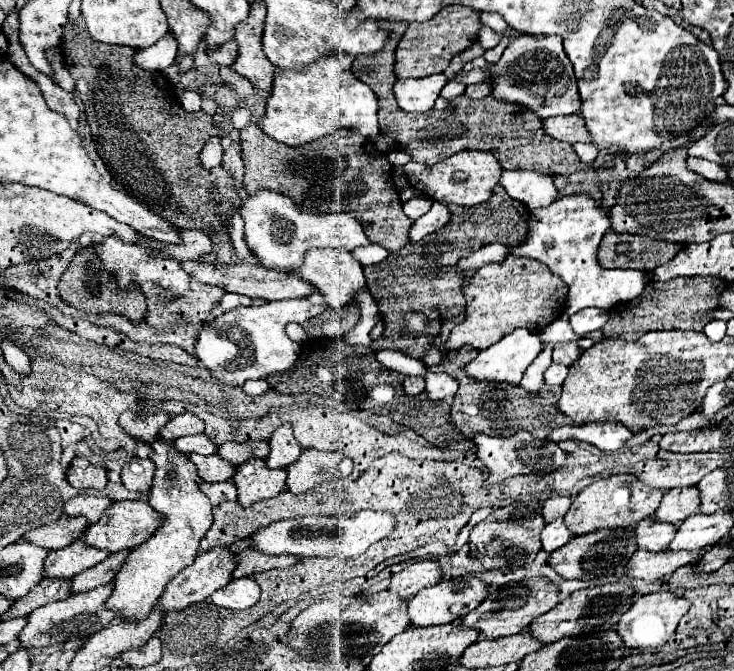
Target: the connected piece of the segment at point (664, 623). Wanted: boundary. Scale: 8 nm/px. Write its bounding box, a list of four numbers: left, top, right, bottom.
[618,591,690,651]

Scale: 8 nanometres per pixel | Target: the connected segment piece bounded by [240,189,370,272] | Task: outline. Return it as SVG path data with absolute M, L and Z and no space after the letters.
M258 189L258 195L248 195L240 205L244 219L244 241L260 243L260 263L267 268L292 271L302 265L304 253L310 247L343 248L352 251L368 245L370 239L364 235L362 225L348 213L306 213L294 207L294 201L282 193L270 189Z

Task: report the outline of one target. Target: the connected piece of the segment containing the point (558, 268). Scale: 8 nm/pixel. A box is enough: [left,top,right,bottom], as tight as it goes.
[514,193,648,315]

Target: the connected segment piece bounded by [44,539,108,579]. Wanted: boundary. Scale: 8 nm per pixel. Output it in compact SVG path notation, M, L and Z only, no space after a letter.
M78 539L64 549L50 551L46 557L44 573L46 573L46 577L68 577L68 579L72 579L78 573L82 573L84 569L100 563L106 557L108 557L106 551L94 549L94 547L86 545L82 539Z

